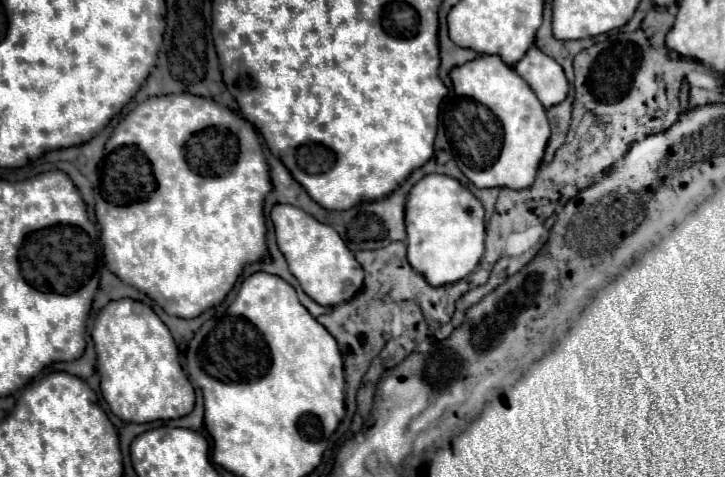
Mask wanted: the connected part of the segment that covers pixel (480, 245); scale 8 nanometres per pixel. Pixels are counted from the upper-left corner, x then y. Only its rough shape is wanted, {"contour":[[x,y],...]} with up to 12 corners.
{"contour":[[456,178],[408,194],[410,266],[432,286],[484,254],[484,208]]}

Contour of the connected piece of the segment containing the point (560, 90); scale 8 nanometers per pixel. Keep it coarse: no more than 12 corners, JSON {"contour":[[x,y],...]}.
{"contour":[[530,46],[516,66],[544,108],[570,86],[556,60]]}

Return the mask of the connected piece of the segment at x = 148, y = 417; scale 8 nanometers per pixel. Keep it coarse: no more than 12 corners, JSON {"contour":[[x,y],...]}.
{"contour":[[148,304],[94,320],[102,396],[120,420],[192,412],[176,342]]}

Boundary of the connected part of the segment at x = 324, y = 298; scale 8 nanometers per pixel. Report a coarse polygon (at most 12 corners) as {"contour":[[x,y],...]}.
{"contour":[[276,204],[270,218],[290,272],[336,306],[364,270],[332,226]]}

